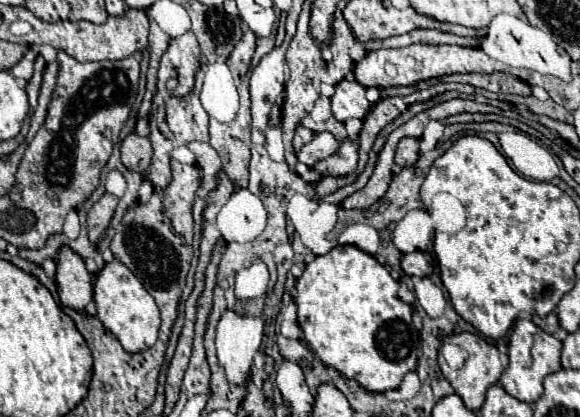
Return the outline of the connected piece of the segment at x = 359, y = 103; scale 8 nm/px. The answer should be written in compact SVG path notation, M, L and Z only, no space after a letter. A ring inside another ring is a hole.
M343 79L335 85L335 95L331 97L331 111L339 121L351 117L363 119L371 109L371 103L365 99L365 87L353 79Z

